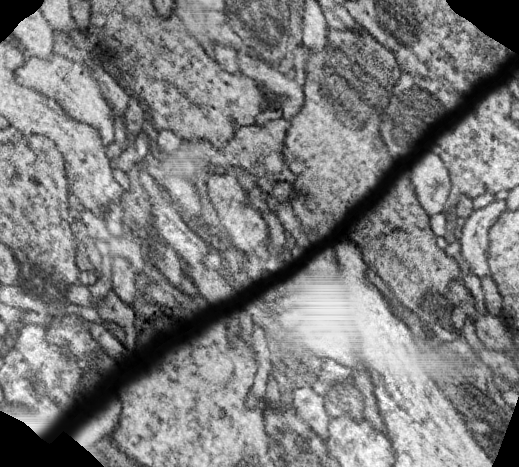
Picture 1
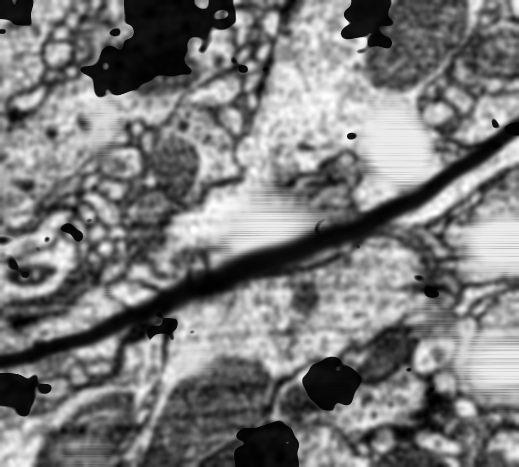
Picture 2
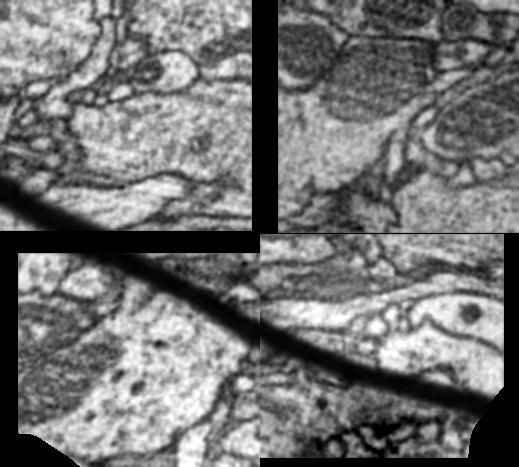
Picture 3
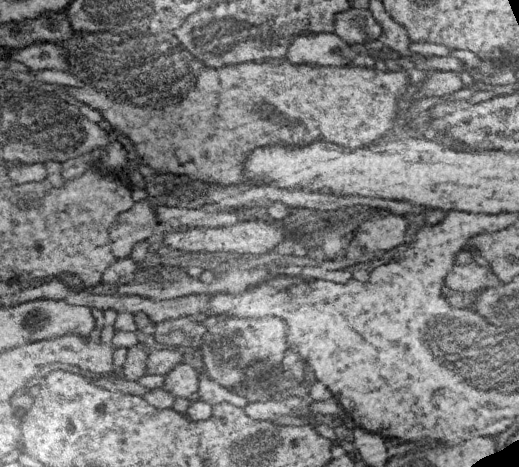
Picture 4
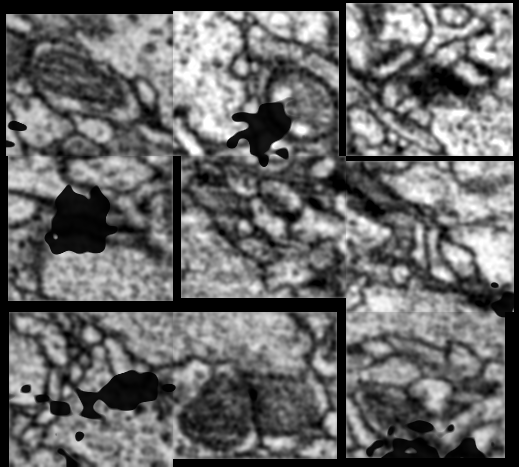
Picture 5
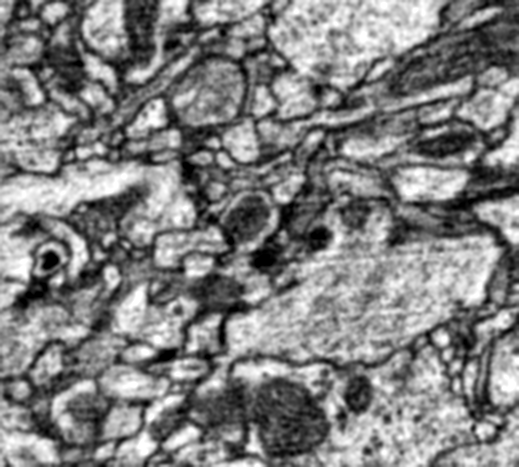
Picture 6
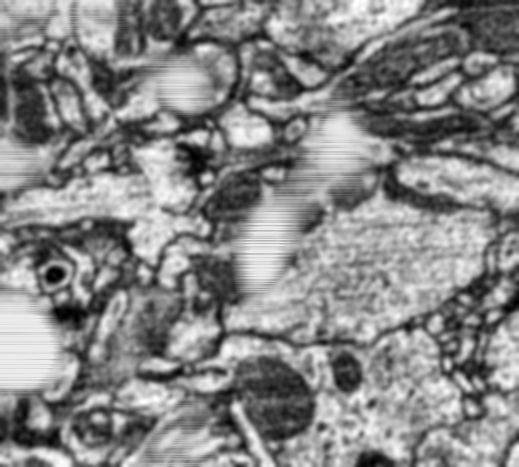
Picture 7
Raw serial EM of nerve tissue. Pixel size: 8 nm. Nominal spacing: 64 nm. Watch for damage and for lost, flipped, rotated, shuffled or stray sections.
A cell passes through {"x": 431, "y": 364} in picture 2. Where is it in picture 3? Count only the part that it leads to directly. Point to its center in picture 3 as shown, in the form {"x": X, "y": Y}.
{"x": 132, "y": 49}

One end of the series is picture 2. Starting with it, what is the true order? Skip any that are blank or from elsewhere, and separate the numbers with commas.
2, 4, 3, 1, 5, 6, 7

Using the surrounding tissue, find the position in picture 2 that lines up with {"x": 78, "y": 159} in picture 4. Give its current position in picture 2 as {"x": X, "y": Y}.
{"x": 114, "y": 373}

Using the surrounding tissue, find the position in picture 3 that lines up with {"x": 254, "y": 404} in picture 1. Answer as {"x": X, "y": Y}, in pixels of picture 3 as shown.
{"x": 120, "y": 326}

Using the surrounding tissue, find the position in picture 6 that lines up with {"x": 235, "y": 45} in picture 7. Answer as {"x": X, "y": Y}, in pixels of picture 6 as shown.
{"x": 244, "y": 60}

